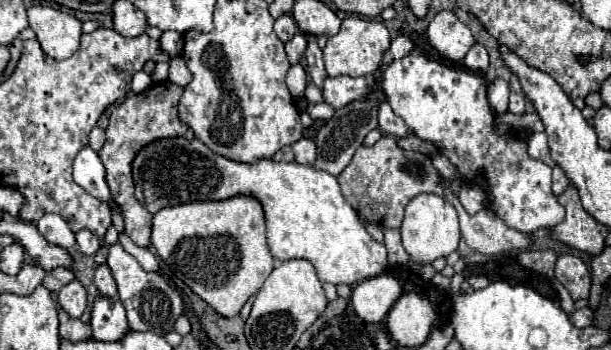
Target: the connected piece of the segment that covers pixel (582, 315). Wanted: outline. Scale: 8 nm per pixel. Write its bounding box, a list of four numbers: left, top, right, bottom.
[571,307,593,327]

